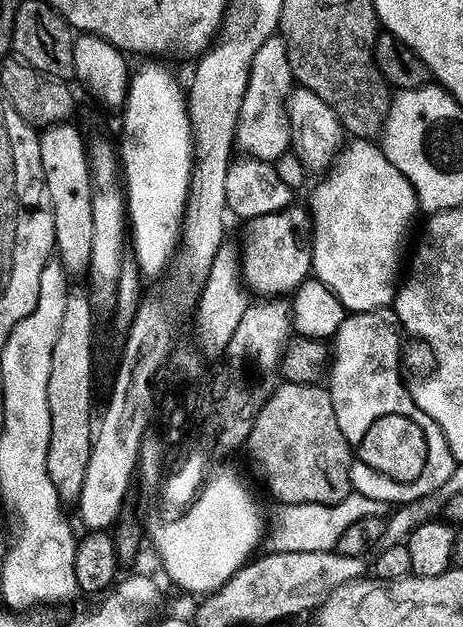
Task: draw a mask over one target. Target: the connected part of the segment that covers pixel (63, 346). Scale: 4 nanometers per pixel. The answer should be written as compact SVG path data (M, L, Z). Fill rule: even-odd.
M68 291L61 330L53 345L53 363L49 366L49 454L47 469L57 494L64 502L78 501L81 482L85 482L85 466L93 443L93 416L91 399L95 396L95 315L91 297L86 291Z

